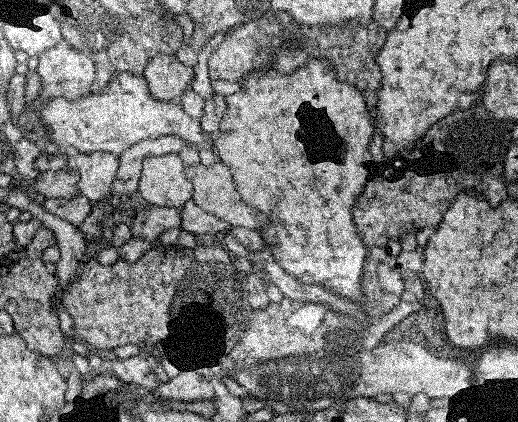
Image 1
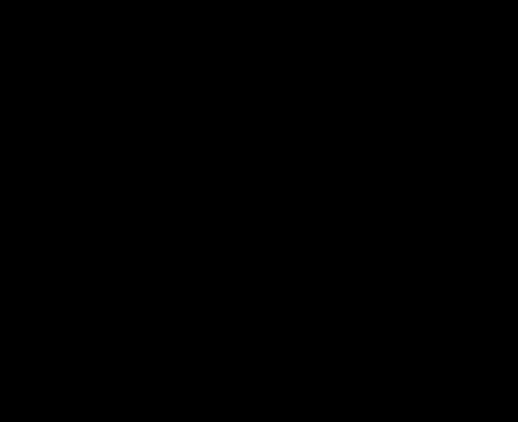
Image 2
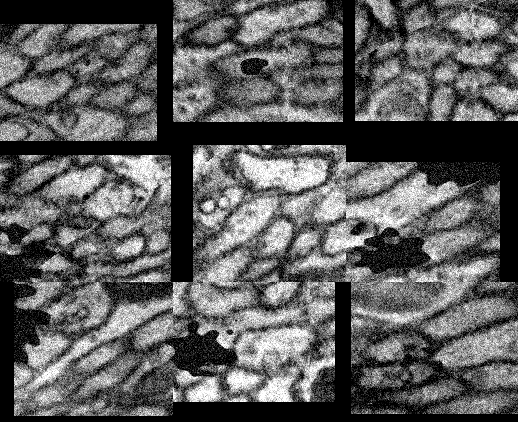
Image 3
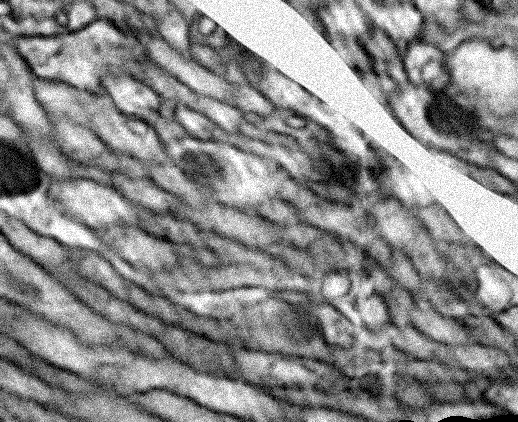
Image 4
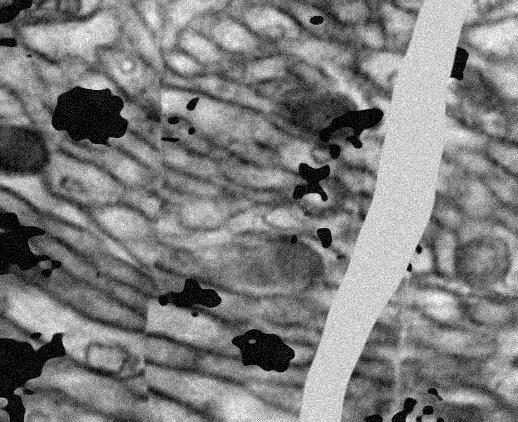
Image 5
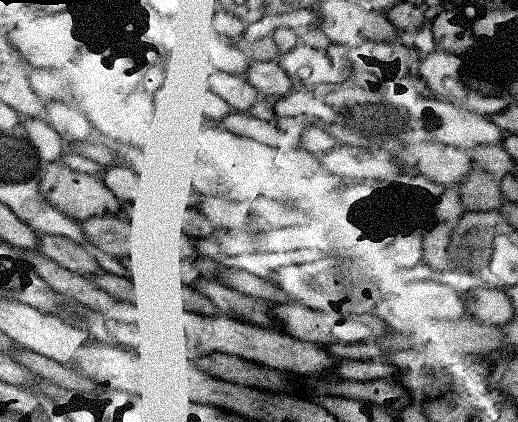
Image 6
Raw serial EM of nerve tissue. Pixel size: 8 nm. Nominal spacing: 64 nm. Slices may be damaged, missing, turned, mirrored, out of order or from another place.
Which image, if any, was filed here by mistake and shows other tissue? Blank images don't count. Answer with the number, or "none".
1

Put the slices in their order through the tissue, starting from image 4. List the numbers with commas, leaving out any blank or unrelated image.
4, 6, 5, 3

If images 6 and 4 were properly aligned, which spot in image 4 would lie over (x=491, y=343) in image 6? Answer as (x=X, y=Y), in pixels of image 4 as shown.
(x=486, y=362)

